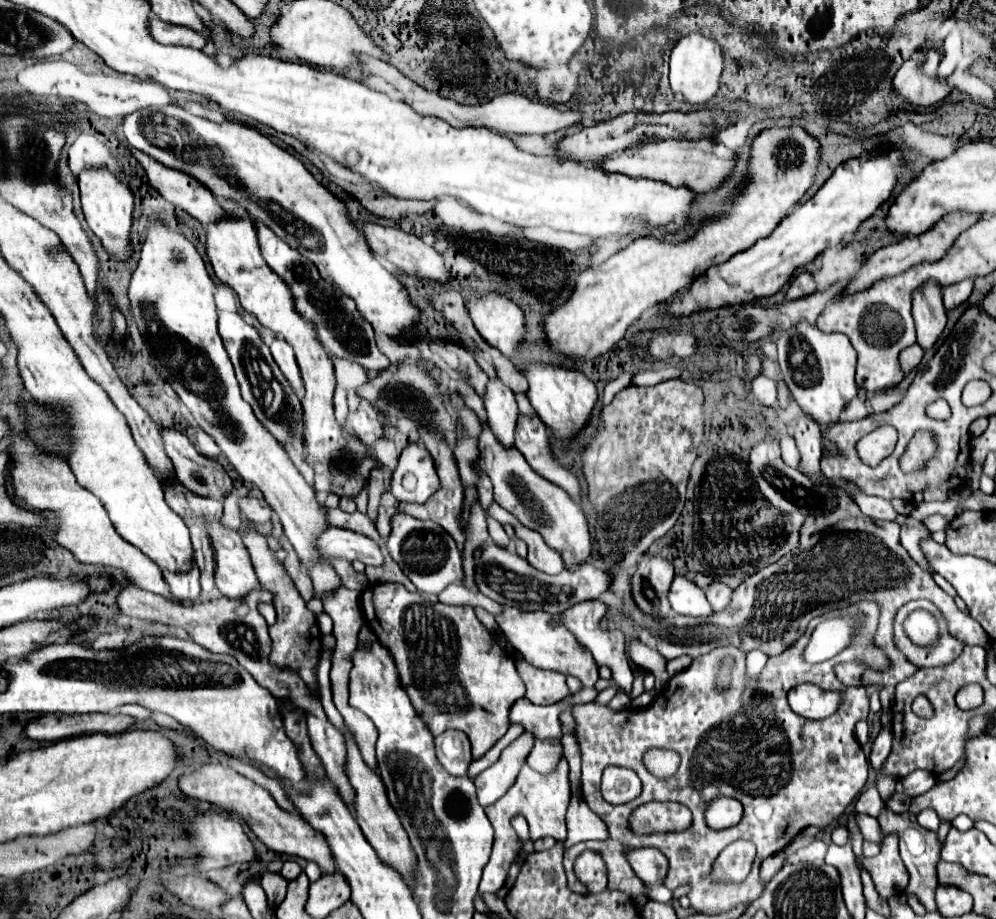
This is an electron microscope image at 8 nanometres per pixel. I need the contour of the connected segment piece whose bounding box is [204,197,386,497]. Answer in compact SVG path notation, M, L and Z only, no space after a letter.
M218 197L218 205L226 215L218 221L204 225L206 255L214 267L216 277L236 291L240 305L246 311L254 313L264 327L272 329L278 337L284 337L296 353L302 381L306 385L306 395L302 397L304 451L306 451L304 461L314 469L316 491L328 491L338 497L356 497L368 485L372 469L386 471L386 467L374 455L368 455L372 453L372 449L366 443L362 443L358 437L350 435L344 427L336 423L332 409L332 393L336 385L332 359L324 353L322 345L316 341L316 331L312 329L312 325L308 325L308 321L304 321L294 311L290 289L264 261L252 215L238 201L232 201L228 197Z

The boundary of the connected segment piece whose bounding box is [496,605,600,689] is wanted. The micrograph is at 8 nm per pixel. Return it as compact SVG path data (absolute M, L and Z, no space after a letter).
M502 605L502 611L496 615L498 631L522 655L524 661L528 661L536 669L558 671L564 675L576 675L584 687L594 689L600 675L598 675L598 665L592 659L592 653L584 651L578 645L578 641L574 639L574 635L568 633L568 629L564 625L556 625L558 619L560 619L558 615L548 615L544 611L524 611L524 609L510 607L510 605Z

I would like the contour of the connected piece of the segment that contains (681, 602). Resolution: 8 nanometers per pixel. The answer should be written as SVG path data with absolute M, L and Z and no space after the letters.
M674 579L670 585L668 601L670 601L672 609L680 615L700 617L700 615L712 613L710 603L706 601L704 589L696 587L690 579Z

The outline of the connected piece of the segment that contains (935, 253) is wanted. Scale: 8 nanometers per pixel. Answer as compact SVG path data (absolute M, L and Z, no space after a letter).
M966 211L950 213L950 215L942 217L936 225L932 225L928 231L924 231L924 233L920 233L920 235L916 235L916 237L904 237L904 239L900 239L898 243L890 243L890 245L878 249L878 251L866 261L866 265L854 275L854 279L850 281L850 285L848 285L848 289L844 291L844 295L846 295L846 293L860 291L860 289L866 289L868 285L876 283L876 279L880 279L880 277L904 273L904 269L910 269L910 267L916 265L916 263L940 261L940 259L948 253L948 249L954 245L956 237L958 237L964 229L968 229L970 225L974 225L976 221L980 221L980 215L976 215L976 213L966 213Z

